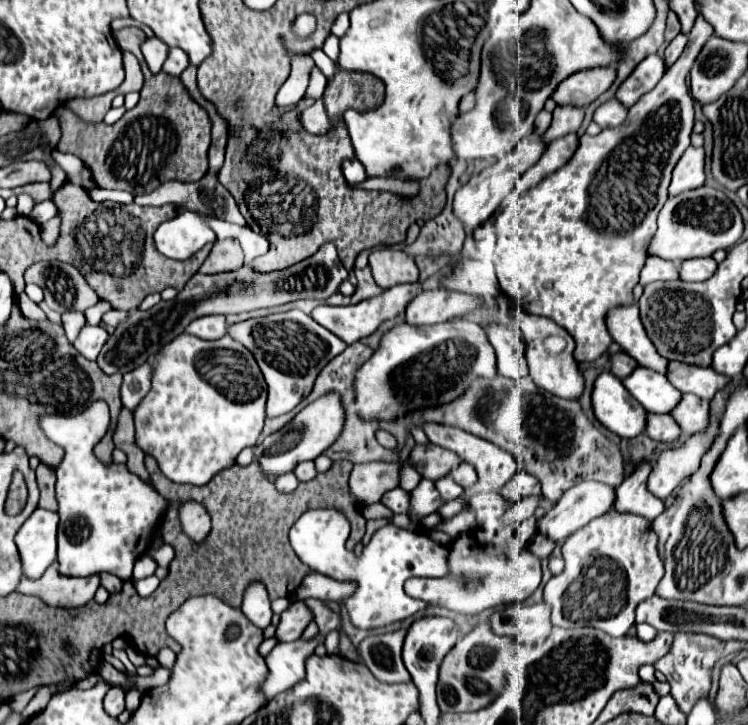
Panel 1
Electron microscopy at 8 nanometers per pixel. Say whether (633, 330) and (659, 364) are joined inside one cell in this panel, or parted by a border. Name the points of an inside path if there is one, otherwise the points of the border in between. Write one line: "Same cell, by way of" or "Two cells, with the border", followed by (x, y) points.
Same cell, by way of (645, 345)

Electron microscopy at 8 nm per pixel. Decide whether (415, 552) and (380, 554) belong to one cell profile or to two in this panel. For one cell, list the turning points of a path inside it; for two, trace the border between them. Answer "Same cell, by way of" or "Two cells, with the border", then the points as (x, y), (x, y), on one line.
Same cell, by way of (398, 553)

